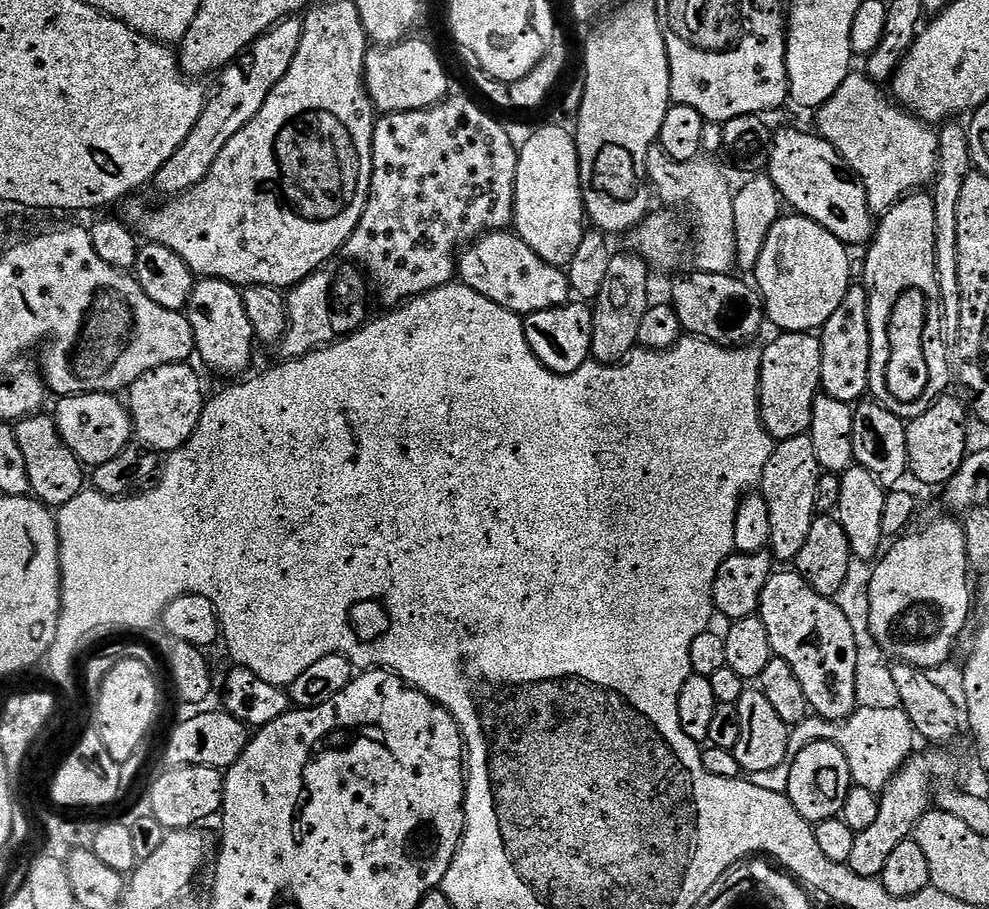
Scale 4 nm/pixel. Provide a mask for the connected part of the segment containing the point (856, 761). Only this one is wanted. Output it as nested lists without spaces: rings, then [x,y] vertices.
[[[857,707],[844,720],[830,720],[830,726],[838,726],[840,736],[831,738],[829,742],[837,745],[846,756],[853,785],[857,788],[865,788],[871,792],[887,788],[892,777],[908,763],[914,752],[913,727],[901,707],[890,710]]]

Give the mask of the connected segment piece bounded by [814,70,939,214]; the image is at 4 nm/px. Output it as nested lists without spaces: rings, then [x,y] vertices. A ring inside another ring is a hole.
[[[853,70],[838,86],[838,90],[826,103],[815,109],[815,131],[826,142],[830,142],[840,152],[840,157],[856,171],[856,176],[866,190],[868,205],[873,214],[890,211],[905,196],[933,183],[936,175],[936,160],[939,158],[938,132],[931,124],[926,124],[904,111],[903,107],[893,106],[889,97],[879,92],[877,85],[859,71]]]

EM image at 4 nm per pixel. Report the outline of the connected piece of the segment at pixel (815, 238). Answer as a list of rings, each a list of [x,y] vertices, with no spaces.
[[[799,214],[781,215],[765,236],[754,271],[767,323],[780,332],[815,333],[823,328],[826,318],[834,314],[842,298],[846,298],[846,290],[854,284],[848,252],[849,245],[834,238],[818,222]]]

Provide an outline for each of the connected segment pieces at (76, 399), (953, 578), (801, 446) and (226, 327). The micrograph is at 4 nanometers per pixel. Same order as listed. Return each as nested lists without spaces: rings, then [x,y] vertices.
[[[84,392],[80,396],[61,396],[55,401],[54,419],[62,434],[62,442],[89,469],[110,462],[124,449],[133,443],[132,416],[127,410],[125,401],[111,392]]]
[[[936,516],[926,521],[921,528],[913,527],[903,533],[893,543],[897,544],[875,561],[869,584],[869,628],[878,646],[893,661],[925,670],[933,670],[951,658],[956,639],[963,634],[968,615],[972,612],[972,588],[968,585],[970,565],[966,554],[964,525],[959,519],[948,519],[952,520]]]
[[[807,434],[779,441],[773,447],[759,487],[770,510],[770,552],[777,561],[794,562],[798,554],[802,554],[802,545],[810,535],[810,526],[817,515],[815,500],[821,475],[822,469],[815,457],[814,442],[810,442]]]
[[[197,279],[188,299],[186,315],[194,334],[195,355],[204,359],[205,366],[224,376],[244,374],[239,372],[246,371],[252,360],[254,333],[246,314],[243,291],[225,280]]]

